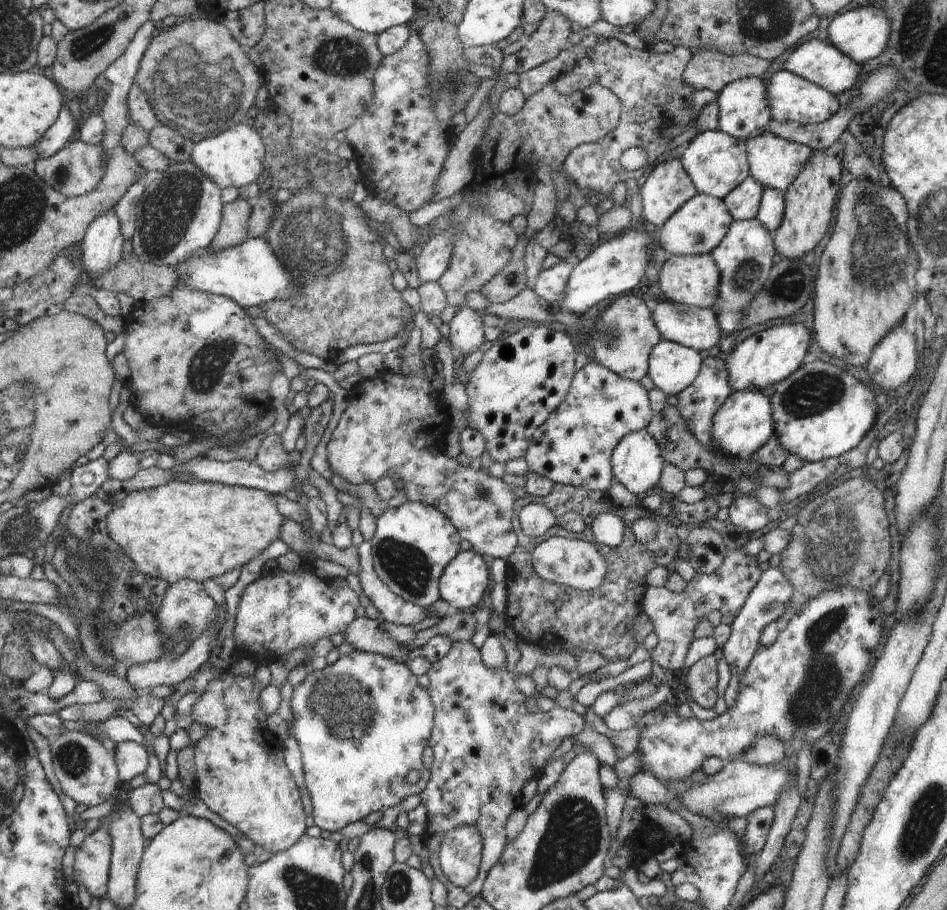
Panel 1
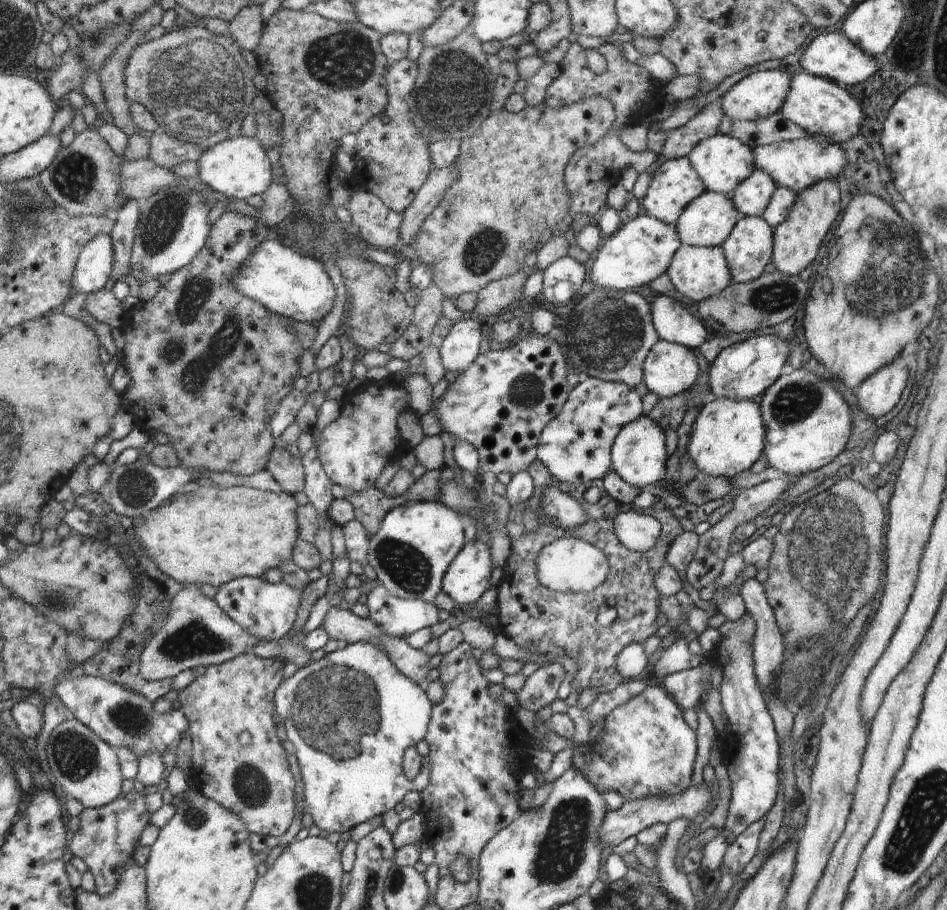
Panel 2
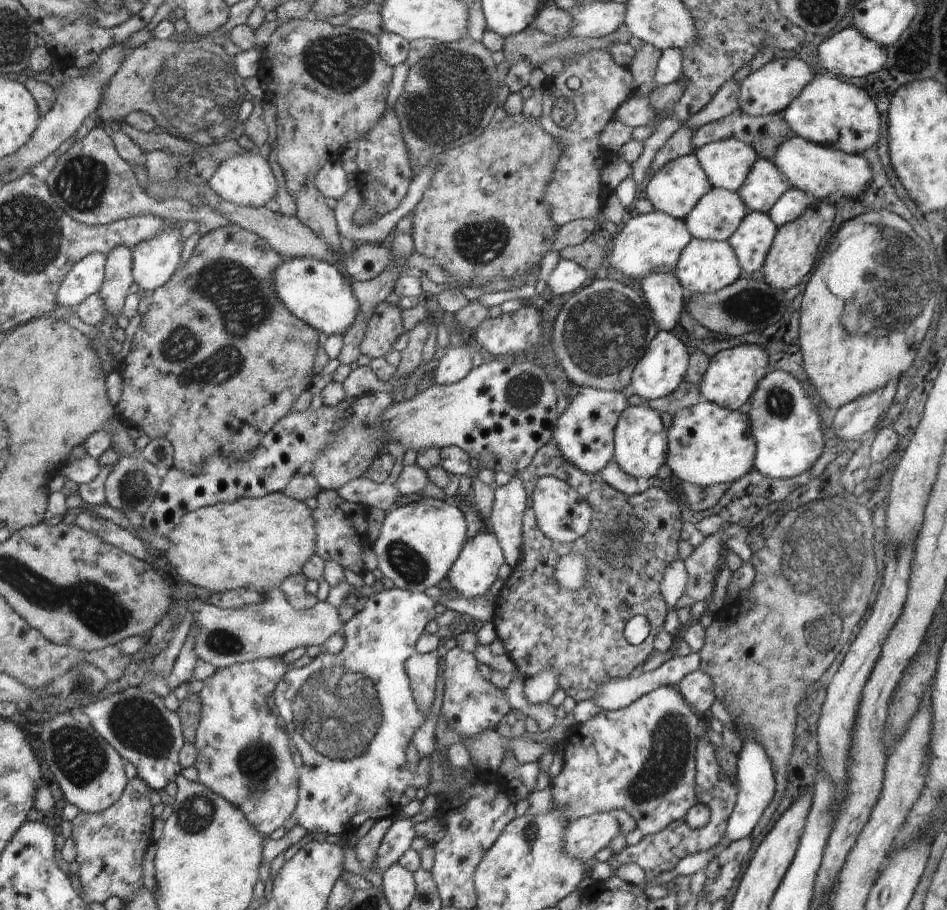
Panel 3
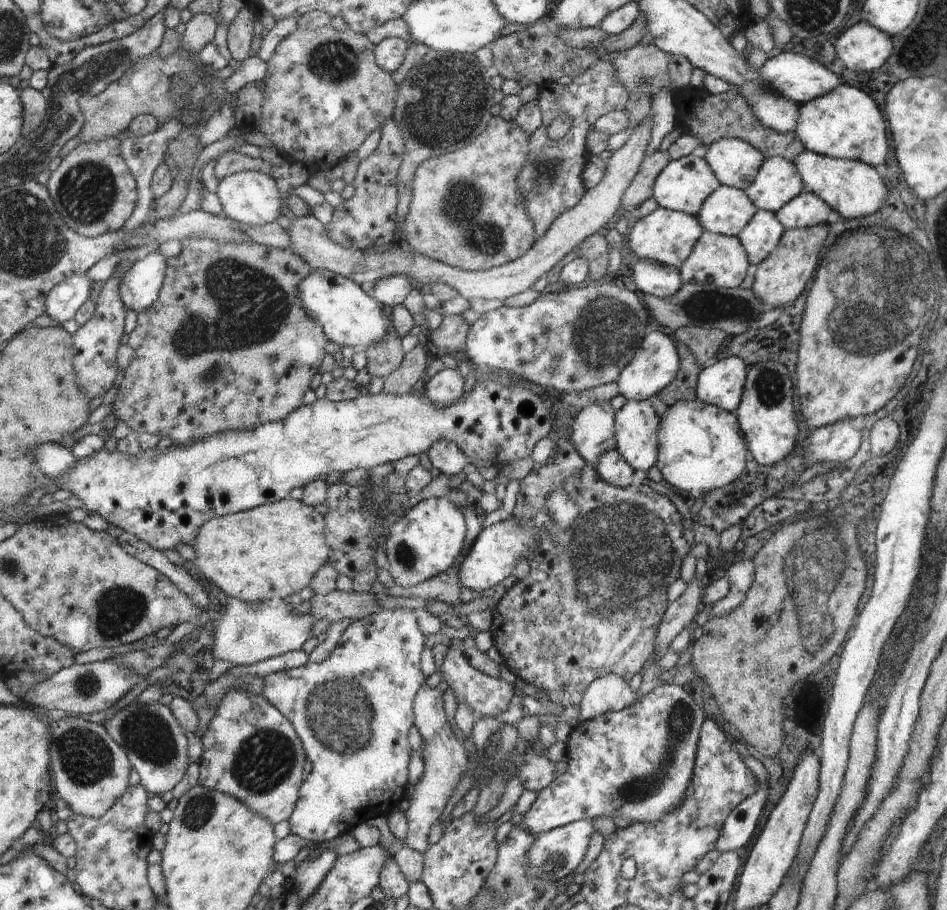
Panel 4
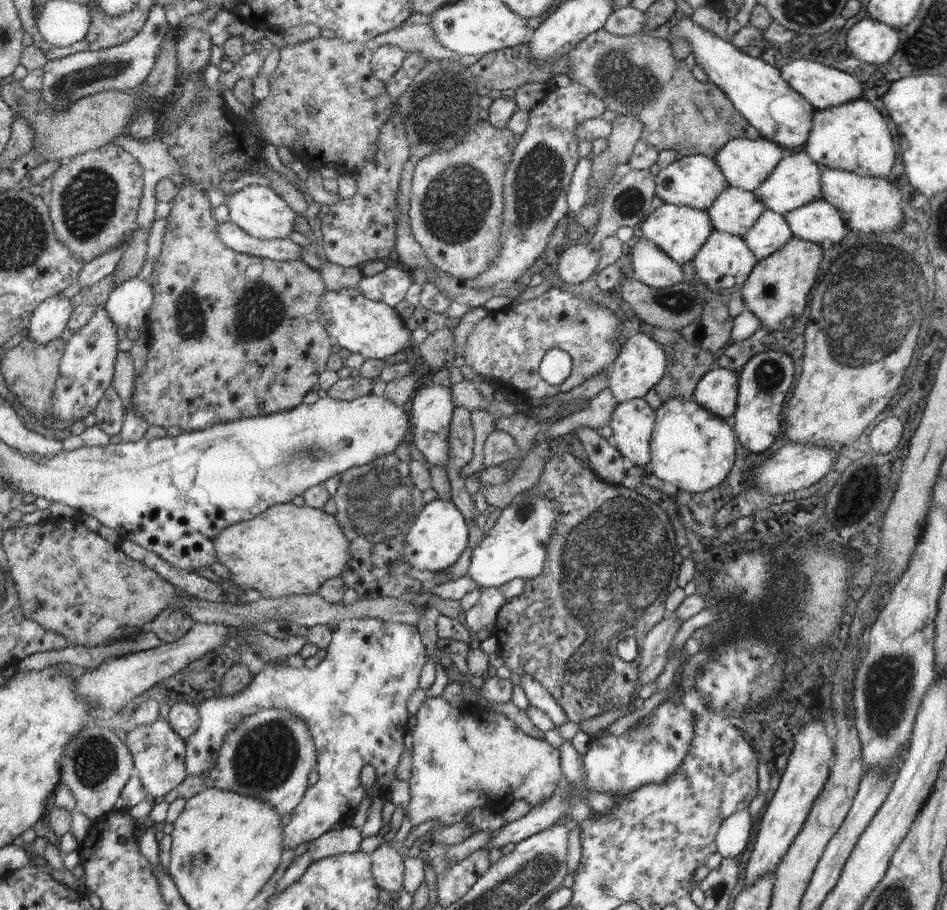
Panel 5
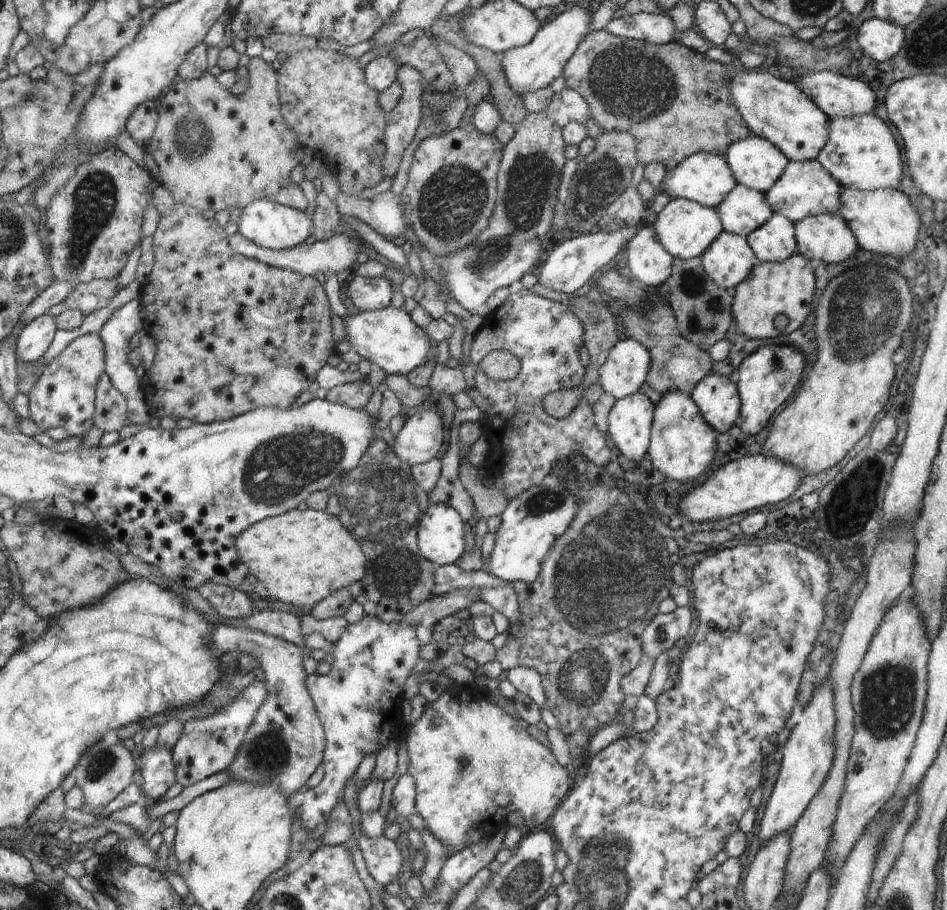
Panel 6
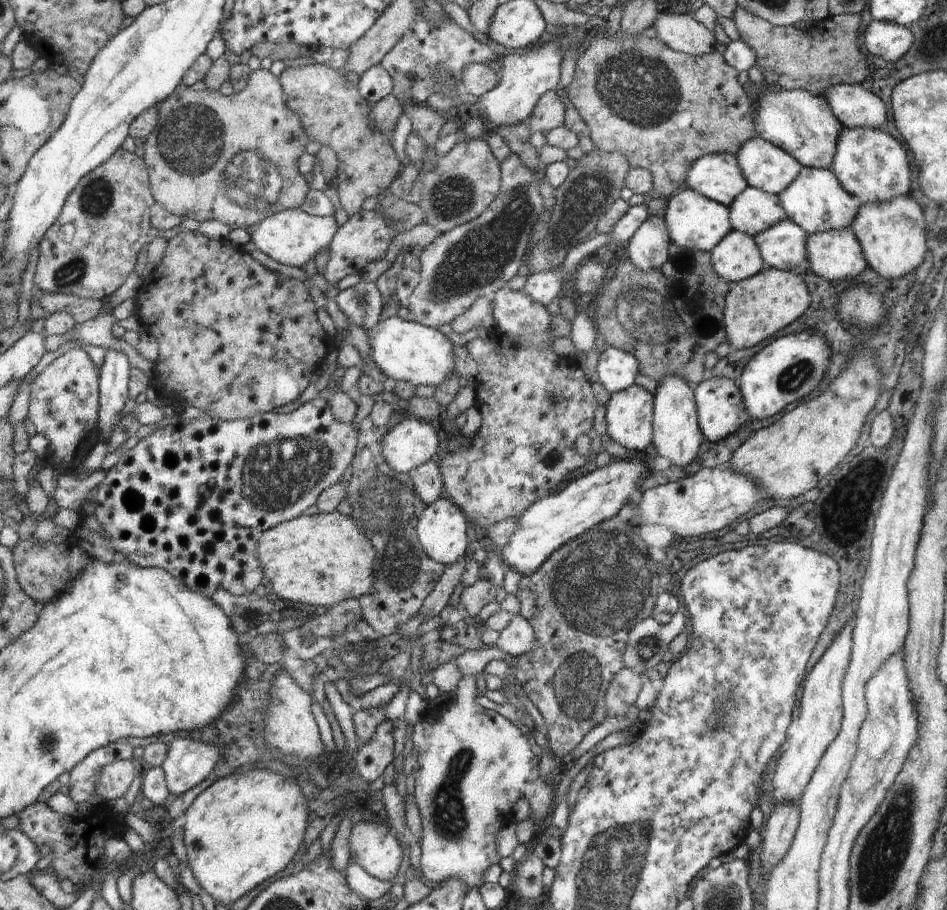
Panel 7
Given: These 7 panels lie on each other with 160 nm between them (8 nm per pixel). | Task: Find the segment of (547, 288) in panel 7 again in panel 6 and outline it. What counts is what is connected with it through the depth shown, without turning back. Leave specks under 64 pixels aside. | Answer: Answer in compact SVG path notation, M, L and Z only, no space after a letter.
M622 228L612 234L597 230L593 233L569 235L566 241L557 242L556 248L548 259L539 265L538 282L544 288L551 288L569 295L580 290L585 284L593 282L595 277L604 271L604 267L614 260L616 254L623 249L628 240L630 241L636 235L636 232L634 228Z

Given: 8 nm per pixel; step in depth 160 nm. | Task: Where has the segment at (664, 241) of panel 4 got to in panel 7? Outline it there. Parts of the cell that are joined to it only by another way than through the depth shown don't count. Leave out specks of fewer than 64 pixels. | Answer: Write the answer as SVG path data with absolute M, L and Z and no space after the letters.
M683 188L668 198L668 203L661 215L664 217L664 226L666 226L671 242L684 250L694 248L694 250L710 253L716 244L732 231L728 207L688 188Z

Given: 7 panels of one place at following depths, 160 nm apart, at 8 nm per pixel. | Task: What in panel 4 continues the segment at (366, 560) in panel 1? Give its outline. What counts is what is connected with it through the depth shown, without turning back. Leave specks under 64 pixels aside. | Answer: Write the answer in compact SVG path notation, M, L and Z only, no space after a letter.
M383 608L373 615L356 619L344 630L334 650L322 663L309 662L301 667L284 669L265 676L261 696L292 723L298 738L301 740L306 756L313 766L312 771L305 776L299 790L300 798L297 800L291 817L287 820L290 825L290 835L299 836L301 839L309 840L315 845L320 842L326 842L326 840L332 840L332 838L345 833L350 833L355 826L366 823L370 818L388 815L391 810L398 808L399 802L404 796L405 786L408 783L408 762L410 762L410 755L412 754L410 743L408 743L408 730L415 724L413 702L417 692L421 690L427 679L421 671L421 654L425 649L425 635L422 635L418 627L414 611L413 609L408 609L407 612L404 612L401 608Z

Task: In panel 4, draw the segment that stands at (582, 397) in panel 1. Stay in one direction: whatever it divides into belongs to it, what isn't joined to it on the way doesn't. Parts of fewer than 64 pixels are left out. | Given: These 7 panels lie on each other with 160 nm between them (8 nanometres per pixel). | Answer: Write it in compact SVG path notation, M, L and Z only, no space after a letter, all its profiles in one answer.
M594 402L580 413L574 413L570 442L578 454L592 466L599 456L615 448L615 410L609 402Z

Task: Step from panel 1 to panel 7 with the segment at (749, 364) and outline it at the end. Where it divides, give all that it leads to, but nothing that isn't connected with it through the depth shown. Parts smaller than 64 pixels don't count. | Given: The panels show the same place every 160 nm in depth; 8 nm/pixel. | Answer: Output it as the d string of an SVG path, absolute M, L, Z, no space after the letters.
M713 377L708 380L703 379L700 384L693 388L693 394L700 429L706 440L710 442L720 442L720 440L732 436L732 434L735 434L737 430L742 428L742 424L750 419L737 382L728 378Z

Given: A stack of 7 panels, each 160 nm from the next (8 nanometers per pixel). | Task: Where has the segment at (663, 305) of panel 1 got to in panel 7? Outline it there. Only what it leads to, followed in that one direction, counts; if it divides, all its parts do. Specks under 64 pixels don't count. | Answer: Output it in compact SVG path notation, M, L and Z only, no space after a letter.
M661 213L650 216L630 240L628 247L628 260L631 264L642 270L661 269L668 261L669 247L672 242Z

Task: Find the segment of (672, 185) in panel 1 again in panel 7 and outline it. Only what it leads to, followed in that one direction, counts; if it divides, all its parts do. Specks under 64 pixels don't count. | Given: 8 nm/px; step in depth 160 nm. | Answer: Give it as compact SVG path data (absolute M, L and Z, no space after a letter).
M732 154L702 156L692 162L686 174L685 188L726 207L747 187L747 181Z

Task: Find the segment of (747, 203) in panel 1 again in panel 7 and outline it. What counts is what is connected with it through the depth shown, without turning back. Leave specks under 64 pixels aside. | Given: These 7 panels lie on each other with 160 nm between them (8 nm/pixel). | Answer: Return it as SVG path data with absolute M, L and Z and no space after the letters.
M803 167L792 184L778 194L787 219L800 226L807 234L849 228L861 203L851 196L830 169Z

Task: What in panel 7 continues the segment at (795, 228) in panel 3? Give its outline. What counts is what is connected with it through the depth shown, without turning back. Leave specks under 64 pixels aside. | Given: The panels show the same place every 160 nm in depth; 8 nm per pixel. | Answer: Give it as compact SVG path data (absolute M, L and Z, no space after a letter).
M765 265L764 270L756 276L731 284L723 309L726 341L730 343L732 350L756 346L805 314L810 302L810 292L804 274L794 274L792 270Z

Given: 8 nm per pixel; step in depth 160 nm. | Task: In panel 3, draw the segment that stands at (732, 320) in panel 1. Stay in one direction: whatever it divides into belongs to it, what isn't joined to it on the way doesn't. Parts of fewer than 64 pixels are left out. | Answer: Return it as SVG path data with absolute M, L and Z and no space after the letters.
M748 212L741 220L740 226L727 241L732 245L744 276L762 268L776 231L777 226L768 213Z

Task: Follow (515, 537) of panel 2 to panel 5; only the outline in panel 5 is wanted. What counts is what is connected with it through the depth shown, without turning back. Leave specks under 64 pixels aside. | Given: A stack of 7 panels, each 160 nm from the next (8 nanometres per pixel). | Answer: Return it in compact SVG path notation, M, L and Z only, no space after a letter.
M562 450L559 454L550 456L540 479L528 492L542 496L542 498L548 498L548 500L554 500L558 507L558 520L556 520L556 526L552 528L550 541L547 543L545 567L540 572L540 576L526 580L524 591L520 596L516 596L514 600L508 600L496 616L493 638L497 640L498 653L502 658L503 665L520 678L526 676L526 678L538 682L553 697L553 700L558 702L566 714L567 720L574 722L574 724L582 723L612 710L629 708L639 690L640 645L652 631L652 628L667 616L664 604L668 596L677 588L677 578L681 562L684 560L678 552L678 546L682 548L687 545L686 535L676 535L676 540L674 540L674 530L666 518L664 508L658 508L648 498L638 496L638 492L633 489L602 481L587 464L580 461L574 454L569 453L568 450Z

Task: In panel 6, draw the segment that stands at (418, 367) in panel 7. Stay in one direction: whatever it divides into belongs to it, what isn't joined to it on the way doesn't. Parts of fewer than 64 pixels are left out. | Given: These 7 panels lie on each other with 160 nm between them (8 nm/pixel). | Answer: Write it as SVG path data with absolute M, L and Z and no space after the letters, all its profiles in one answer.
M392 306L381 310L358 310L348 312L342 321L346 328L347 339L351 350L361 359L372 364L388 374L408 375L414 368L423 366L428 360L437 359L437 346L428 338L424 329L418 327L403 309Z

